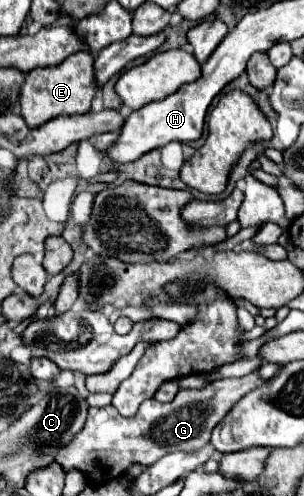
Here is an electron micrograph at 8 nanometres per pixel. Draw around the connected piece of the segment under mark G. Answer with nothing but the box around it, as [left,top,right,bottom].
[56,369,264,479]

